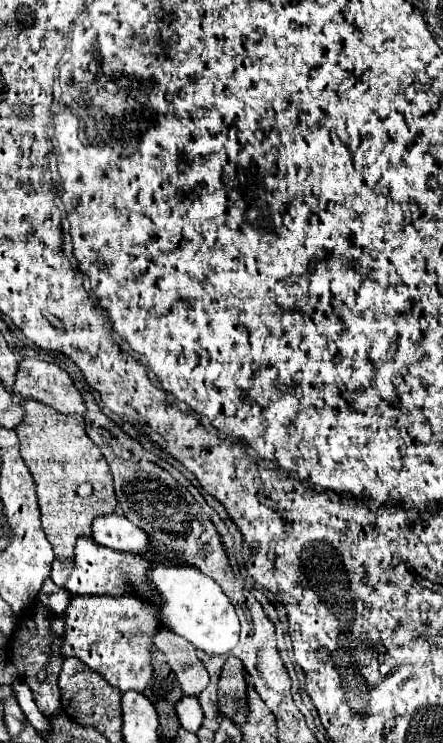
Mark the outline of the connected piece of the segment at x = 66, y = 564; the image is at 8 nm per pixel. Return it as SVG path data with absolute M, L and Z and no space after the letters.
M55 559L53 561L53 569L51 569L51 579L57 585L63 585L67 581L67 577L71 575L73 569L73 561L71 559Z

